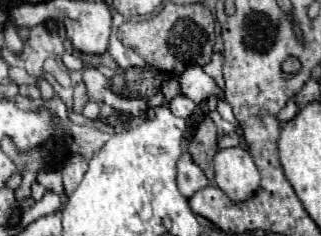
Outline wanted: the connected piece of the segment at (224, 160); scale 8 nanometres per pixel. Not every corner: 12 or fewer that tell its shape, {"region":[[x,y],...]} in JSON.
{"region":[[237,146],[213,158],[215,182],[233,200],[259,186],[251,154]]}

